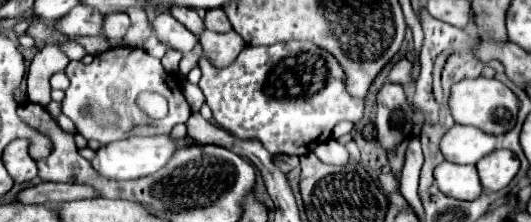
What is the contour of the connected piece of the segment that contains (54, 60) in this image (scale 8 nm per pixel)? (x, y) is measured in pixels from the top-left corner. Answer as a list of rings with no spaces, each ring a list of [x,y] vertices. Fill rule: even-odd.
[[[46,44],[34,56],[28,70],[28,100],[40,106],[50,104],[50,76],[66,68],[70,60],[58,50],[56,44]]]

